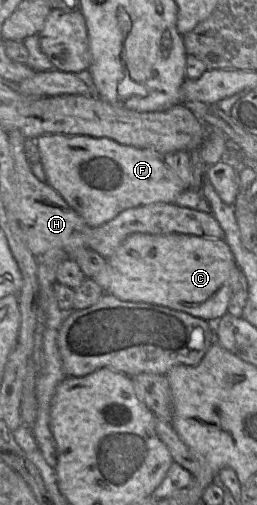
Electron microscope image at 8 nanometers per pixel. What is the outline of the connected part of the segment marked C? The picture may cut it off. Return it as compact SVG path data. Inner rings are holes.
M133 233L92 279L105 293L123 301L161 305L213 323L228 314L230 276L235 267L234 255L224 239L179 233Z

